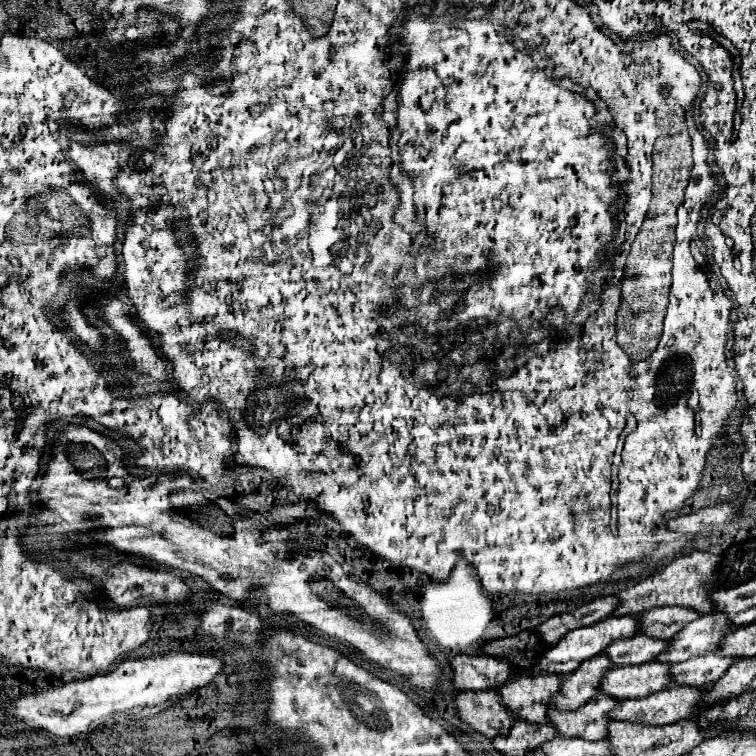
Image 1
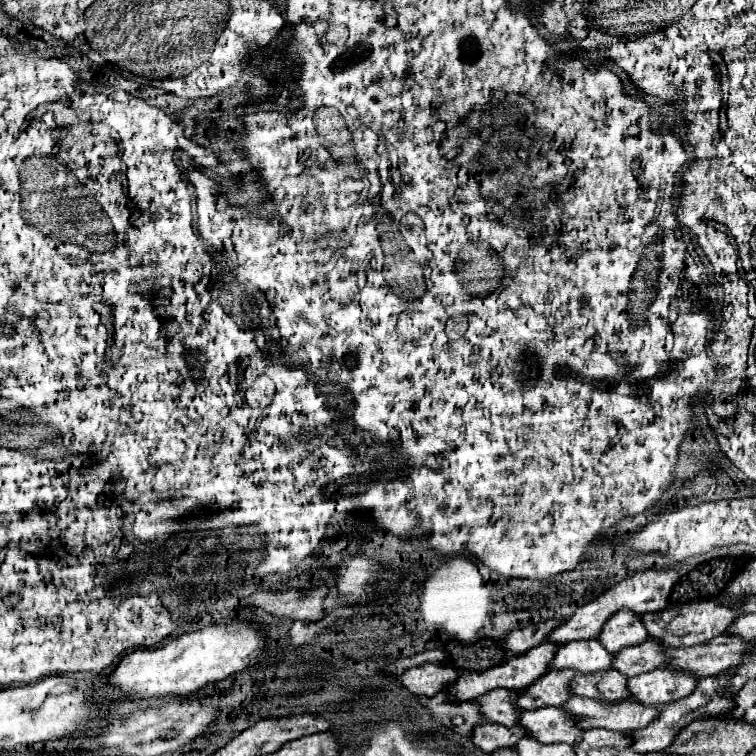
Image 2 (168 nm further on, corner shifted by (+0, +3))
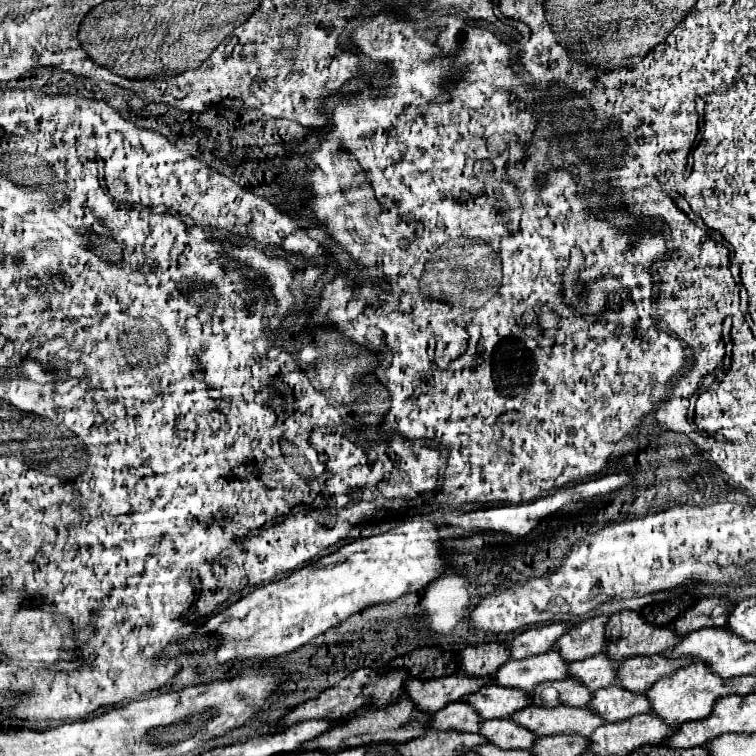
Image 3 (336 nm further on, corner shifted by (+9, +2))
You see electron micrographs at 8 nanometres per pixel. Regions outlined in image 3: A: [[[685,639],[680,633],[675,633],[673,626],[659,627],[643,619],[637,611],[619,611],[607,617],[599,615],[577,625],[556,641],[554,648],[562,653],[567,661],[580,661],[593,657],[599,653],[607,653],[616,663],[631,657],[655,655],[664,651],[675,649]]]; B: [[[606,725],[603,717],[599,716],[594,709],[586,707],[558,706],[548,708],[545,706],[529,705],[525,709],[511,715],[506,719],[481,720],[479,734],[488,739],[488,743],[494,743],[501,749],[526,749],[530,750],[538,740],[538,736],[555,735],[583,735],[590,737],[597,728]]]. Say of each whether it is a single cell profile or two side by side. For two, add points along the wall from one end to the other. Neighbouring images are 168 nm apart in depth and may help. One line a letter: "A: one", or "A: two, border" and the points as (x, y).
A: two, border (610, 617), (605, 625), (606, 647), (604, 651)
B: two, border (510, 718), (524, 726), (538, 735)

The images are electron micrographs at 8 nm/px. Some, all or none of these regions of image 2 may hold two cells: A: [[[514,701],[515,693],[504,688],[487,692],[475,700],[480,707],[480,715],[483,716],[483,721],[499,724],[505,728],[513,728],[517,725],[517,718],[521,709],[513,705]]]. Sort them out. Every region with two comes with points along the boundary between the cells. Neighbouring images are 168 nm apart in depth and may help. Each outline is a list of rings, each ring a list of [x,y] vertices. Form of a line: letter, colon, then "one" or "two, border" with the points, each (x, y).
A: one

